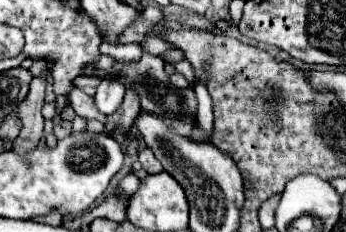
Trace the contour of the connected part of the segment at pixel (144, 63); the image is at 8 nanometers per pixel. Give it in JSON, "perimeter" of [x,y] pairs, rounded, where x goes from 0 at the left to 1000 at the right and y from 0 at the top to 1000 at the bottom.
{"perimeter":[[[410,228],[410,246],[399,263],[382,272],[347,272],[312,237],[289,237],[283,263],[254,272],[237,297],[237,323],[260,323],[260,332],[289,332],[289,341],[341,341],[364,384],[387,384],[405,418],[405,461],[410,478],[428,478],[439,496],[474,496],[486,513],[497,513],[503,530],[532,530],[532,539],[555,539],[555,522],[566,513],[566,409],[561,384],[509,384],[480,306],[474,306],[474,263],[451,237],[434,228]]]}

